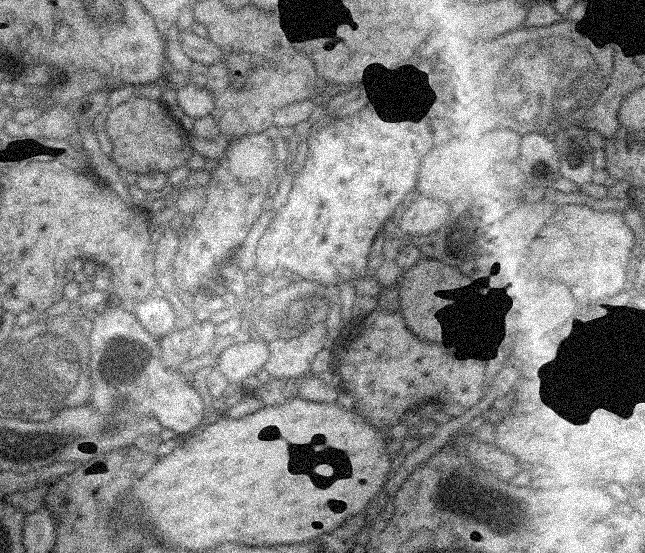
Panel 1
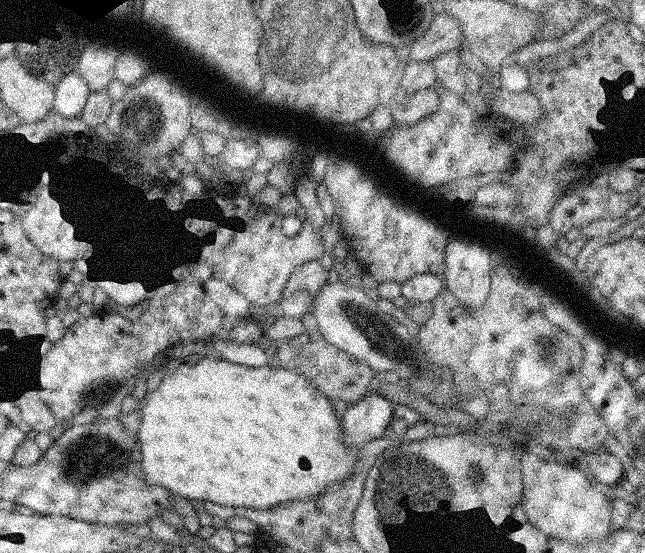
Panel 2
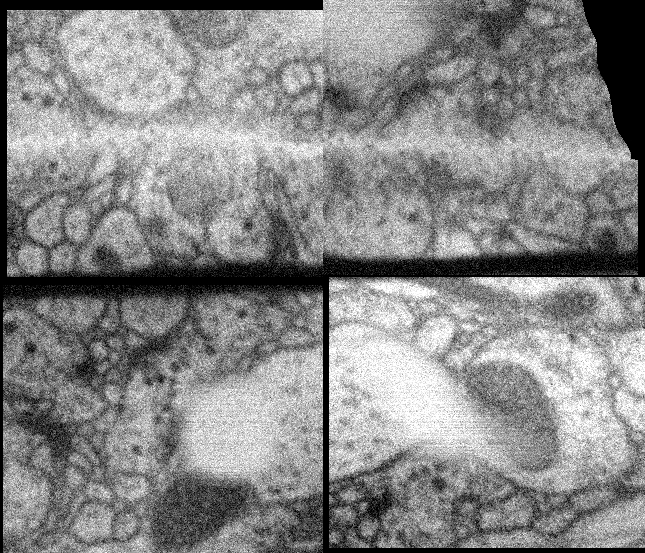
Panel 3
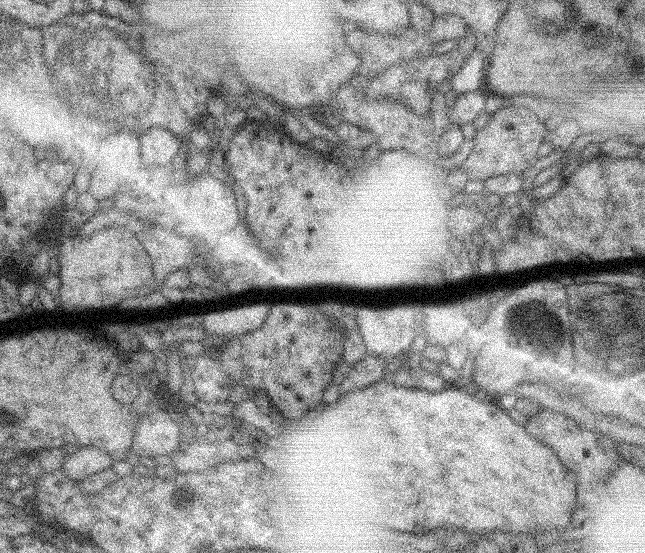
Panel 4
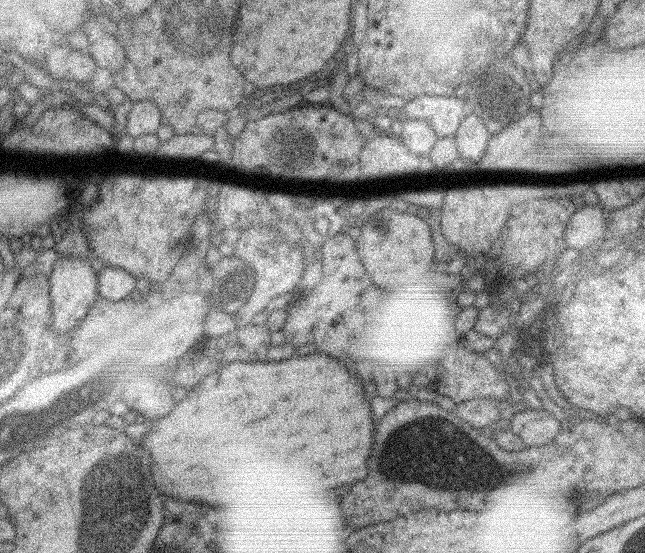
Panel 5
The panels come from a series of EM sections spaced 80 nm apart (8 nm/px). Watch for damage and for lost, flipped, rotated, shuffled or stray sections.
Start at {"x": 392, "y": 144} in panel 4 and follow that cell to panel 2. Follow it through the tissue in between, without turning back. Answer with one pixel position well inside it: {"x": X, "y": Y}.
{"x": 334, "y": 78}

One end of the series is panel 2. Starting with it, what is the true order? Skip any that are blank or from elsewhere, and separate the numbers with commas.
2, 3, 5, 1, 4

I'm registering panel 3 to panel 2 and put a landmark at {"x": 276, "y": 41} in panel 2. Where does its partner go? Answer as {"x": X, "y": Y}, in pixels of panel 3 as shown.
{"x": 191, "y": 21}

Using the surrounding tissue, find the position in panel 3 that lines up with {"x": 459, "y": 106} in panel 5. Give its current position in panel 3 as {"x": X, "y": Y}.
{"x": 30, "y": 221}

